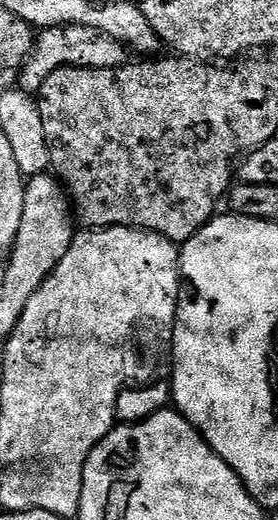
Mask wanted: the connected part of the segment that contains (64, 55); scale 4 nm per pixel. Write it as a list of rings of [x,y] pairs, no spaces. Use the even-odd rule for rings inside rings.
[[[67,24],[64,28],[46,28],[36,37],[28,60],[19,69],[20,91],[30,94],[40,93],[43,82],[47,82],[47,78],[60,68],[120,68],[127,60],[125,52],[127,53],[126,45],[120,40],[106,36],[96,28],[85,28],[82,24]]]

